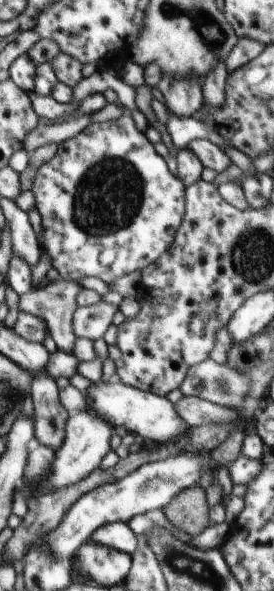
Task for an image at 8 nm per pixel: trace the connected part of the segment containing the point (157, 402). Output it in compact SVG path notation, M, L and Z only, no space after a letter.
M115 377L107 382L92 382L83 394L86 411L98 413L114 429L119 426L125 427L132 435L140 435L155 443L172 441L176 437L182 437L188 431L189 426L182 421L182 417L176 413L176 407L166 396L160 397L154 393L128 386Z

